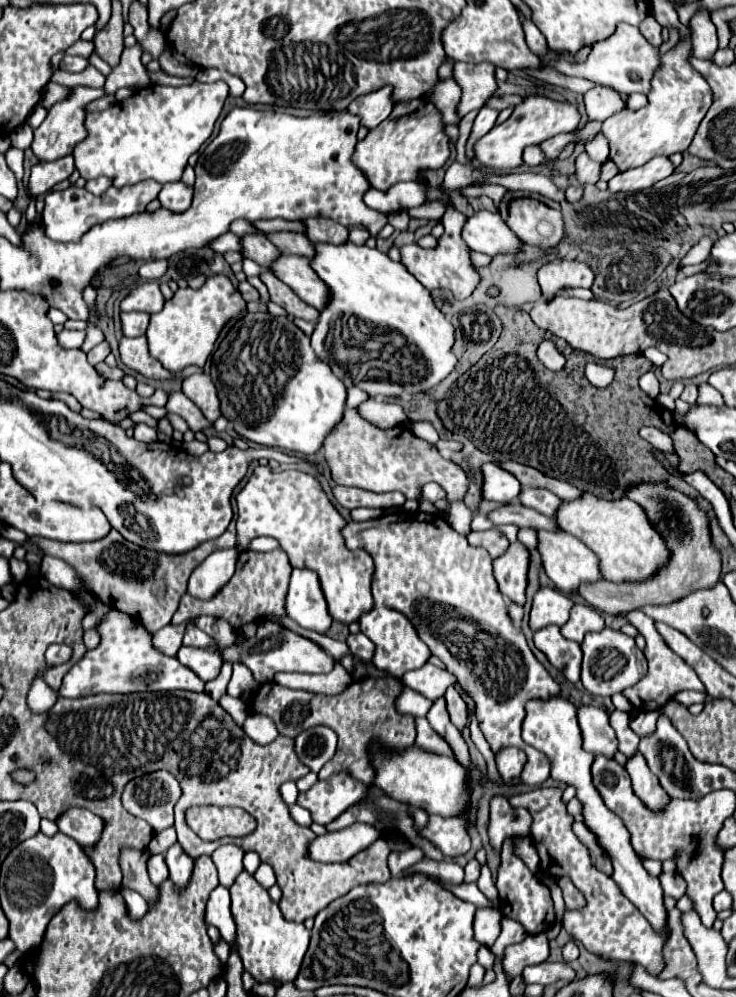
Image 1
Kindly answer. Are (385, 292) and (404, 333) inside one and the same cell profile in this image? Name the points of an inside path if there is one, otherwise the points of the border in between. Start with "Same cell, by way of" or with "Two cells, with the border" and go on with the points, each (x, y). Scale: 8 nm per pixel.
Same cell, by way of (393, 312)

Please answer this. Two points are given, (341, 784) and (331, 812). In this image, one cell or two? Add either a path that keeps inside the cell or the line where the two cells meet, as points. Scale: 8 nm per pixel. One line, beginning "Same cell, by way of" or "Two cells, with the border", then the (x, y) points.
Same cell, by way of (335, 798)

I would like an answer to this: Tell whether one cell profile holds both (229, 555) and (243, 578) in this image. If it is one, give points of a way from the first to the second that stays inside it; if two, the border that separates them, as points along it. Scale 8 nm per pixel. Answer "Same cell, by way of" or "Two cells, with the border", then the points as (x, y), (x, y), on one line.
Two cells, with the border (186, 593), (198, 599), (208, 600), (213, 598), (233, 577), (236, 563), (238, 562), (238, 553)

